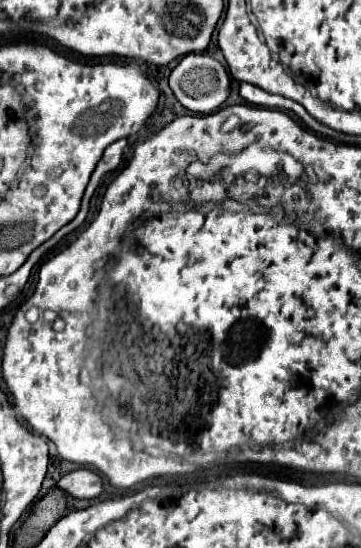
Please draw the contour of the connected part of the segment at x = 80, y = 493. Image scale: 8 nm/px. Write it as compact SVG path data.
M84 467L66 473L56 485L76 499L94 499L102 493L102 479Z

